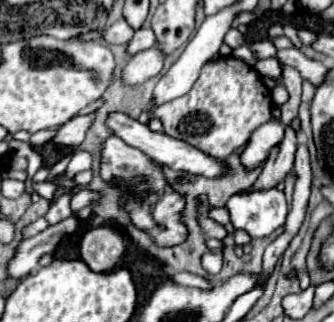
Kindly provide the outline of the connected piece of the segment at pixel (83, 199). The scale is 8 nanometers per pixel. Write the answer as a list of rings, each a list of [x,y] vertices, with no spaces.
[[[83,188],[79,193],[75,193],[75,195],[71,197],[71,210],[73,212],[79,211],[79,209],[83,209],[83,207],[91,205],[93,201],[101,199],[101,197],[103,197],[103,195],[101,195],[99,191],[89,191],[86,188]]]

